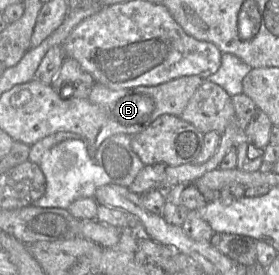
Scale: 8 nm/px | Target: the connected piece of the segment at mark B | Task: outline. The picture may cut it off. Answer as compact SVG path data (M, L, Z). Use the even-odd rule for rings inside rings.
M197 75L181 76L156 86L137 86L133 88L111 89L95 82L89 95L89 101L101 107L106 115L106 121L100 127L92 146L92 152L108 137L115 134L133 136L163 114L180 116L188 101L202 84L204 79Z

